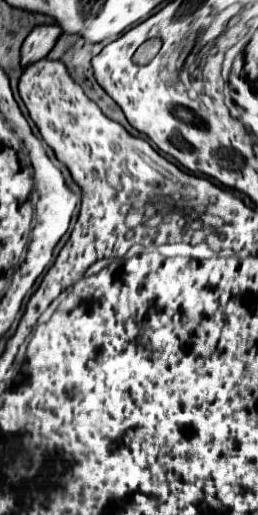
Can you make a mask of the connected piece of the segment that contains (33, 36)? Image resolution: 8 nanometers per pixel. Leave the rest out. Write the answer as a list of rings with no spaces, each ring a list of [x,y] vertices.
[[[37,24],[31,34],[25,38],[21,48],[21,66],[45,58],[49,50],[55,46],[57,38],[61,36],[61,28],[57,24]]]

